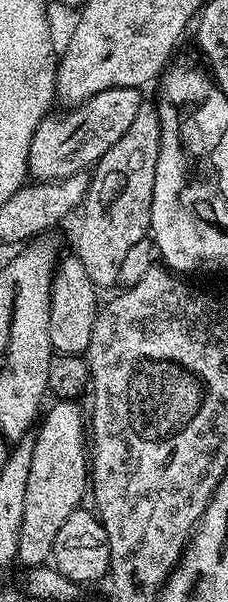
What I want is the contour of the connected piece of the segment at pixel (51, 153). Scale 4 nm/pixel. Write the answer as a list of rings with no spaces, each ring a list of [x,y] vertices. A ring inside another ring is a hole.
[[[113,87],[88,97],[73,109],[67,110],[70,112],[66,116],[54,115],[55,113],[46,114],[36,129],[36,137],[32,137],[32,149],[28,149],[30,179],[62,180],[72,177],[78,171],[93,168],[98,159],[104,157],[104,153],[108,153],[108,149],[112,149],[112,145],[116,145],[116,141],[120,141],[124,133],[128,133],[128,125],[132,125],[136,113],[142,108],[144,102],[142,94],[143,92],[137,87]]]

